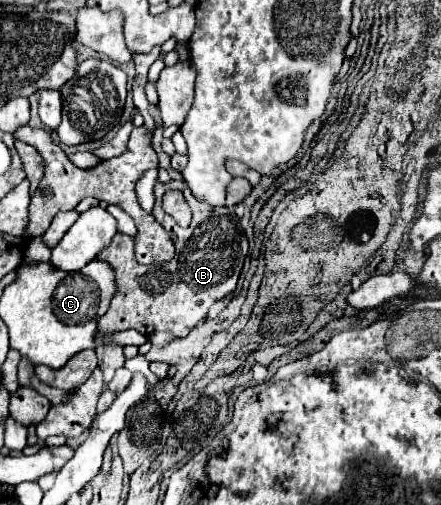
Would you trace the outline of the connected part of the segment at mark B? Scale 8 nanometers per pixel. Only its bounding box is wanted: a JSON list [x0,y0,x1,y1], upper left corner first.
[98,180,248,338]

